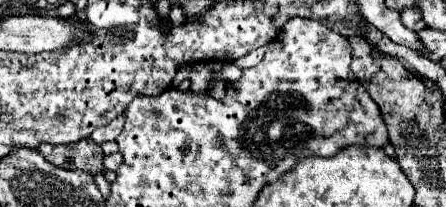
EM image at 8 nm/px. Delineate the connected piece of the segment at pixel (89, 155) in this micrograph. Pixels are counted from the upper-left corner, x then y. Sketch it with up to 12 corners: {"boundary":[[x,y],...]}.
{"boundary":[[92,138],[40,144],[54,166],[104,174],[102,148]]}

